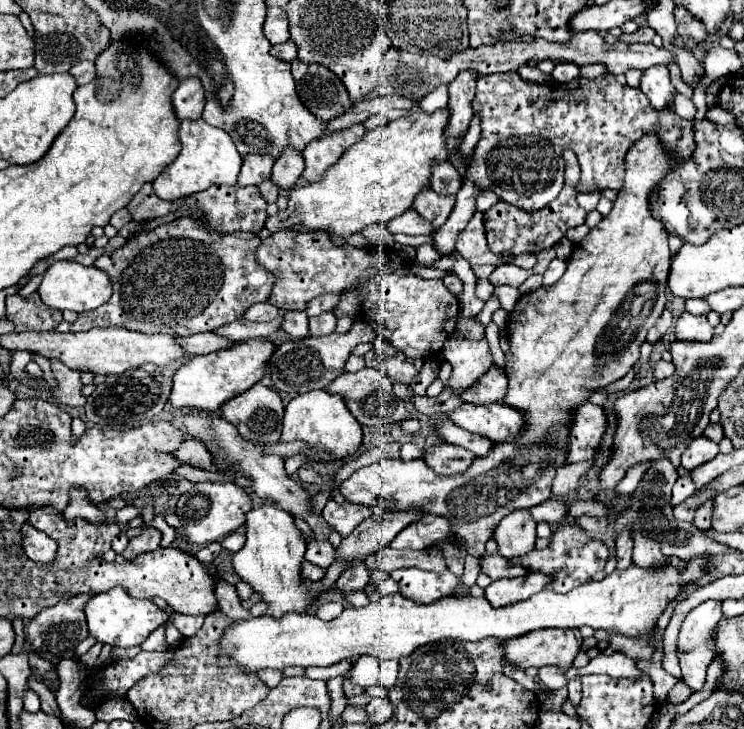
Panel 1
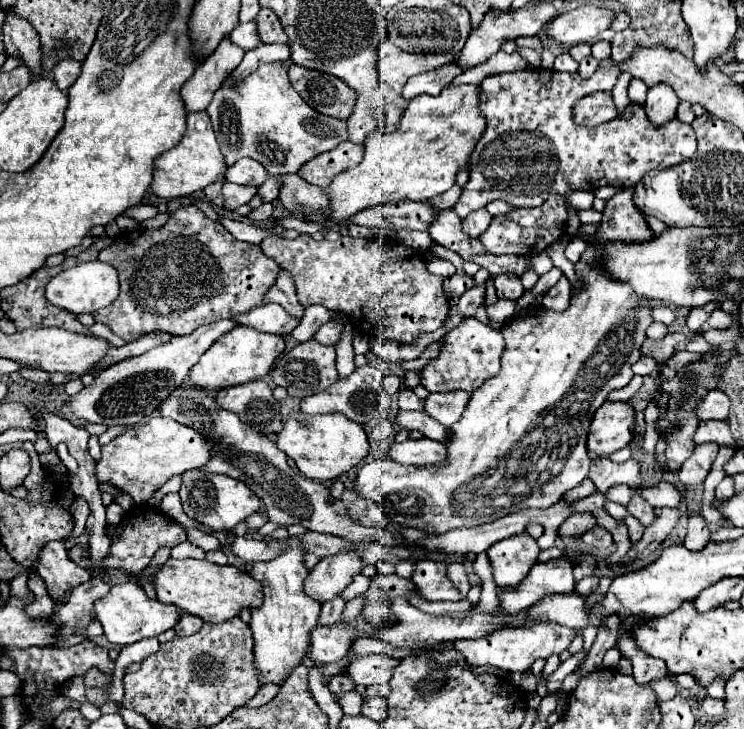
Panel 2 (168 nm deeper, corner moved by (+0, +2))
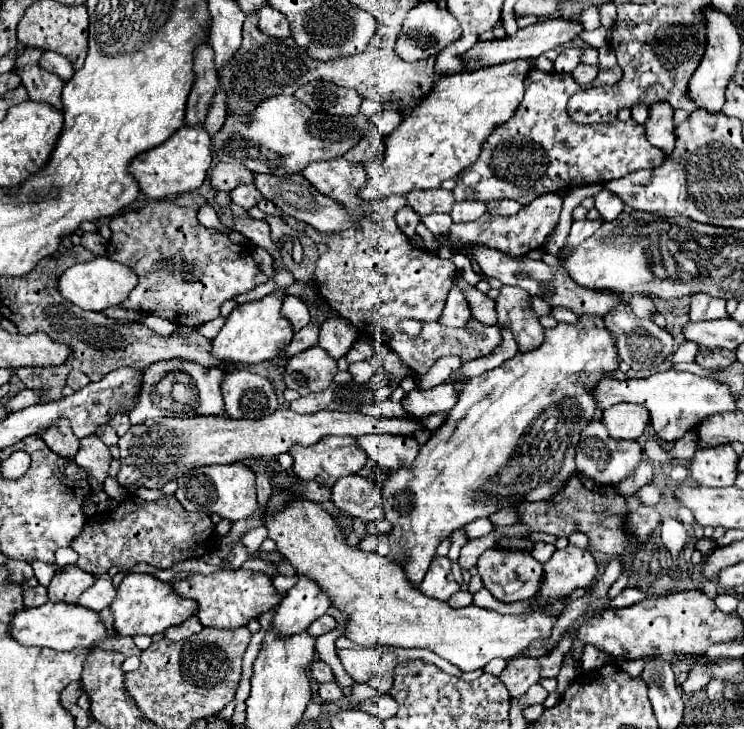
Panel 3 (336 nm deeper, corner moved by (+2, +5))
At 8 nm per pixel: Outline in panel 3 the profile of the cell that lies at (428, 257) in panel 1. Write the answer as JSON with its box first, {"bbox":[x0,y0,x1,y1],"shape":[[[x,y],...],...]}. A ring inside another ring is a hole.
{"bbox":[454,274,498,326],"shape":[[[456,274],[456,280],[454,280],[454,286],[462,290],[462,294],[466,296],[468,304],[470,304],[470,310],[472,310],[472,316],[486,324],[486,326],[492,326],[492,324],[498,324],[498,318],[496,318],[496,302],[490,300],[486,294],[482,294],[474,284],[468,284],[460,274]]]}

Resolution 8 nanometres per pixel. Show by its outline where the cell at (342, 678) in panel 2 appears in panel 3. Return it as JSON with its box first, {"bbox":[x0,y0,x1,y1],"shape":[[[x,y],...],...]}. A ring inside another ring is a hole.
{"bbox":[312,660,336,684],"shape":[[[322,660],[312,662],[312,676],[314,676],[320,684],[322,684],[322,682],[334,682],[334,680],[336,680],[332,668],[330,668],[326,662],[322,662]]]}

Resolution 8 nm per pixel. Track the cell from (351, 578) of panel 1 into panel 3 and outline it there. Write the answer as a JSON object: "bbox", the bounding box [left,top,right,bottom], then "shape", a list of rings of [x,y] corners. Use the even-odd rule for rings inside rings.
{"bbox":[308,614,336,636],"shape":[[[324,614],[324,616],[316,618],[316,620],[314,620],[314,622],[308,626],[308,632],[310,632],[312,636],[322,636],[322,634],[330,632],[334,626],[336,626],[336,620],[334,620],[332,616]]]}

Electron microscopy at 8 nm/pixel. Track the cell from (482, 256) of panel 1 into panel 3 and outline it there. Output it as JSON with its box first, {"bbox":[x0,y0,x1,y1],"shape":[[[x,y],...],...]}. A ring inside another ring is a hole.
{"bbox":[450,202,486,222],"shape":[[[456,202],[450,216],[454,222],[472,222],[486,212],[484,202]]]}

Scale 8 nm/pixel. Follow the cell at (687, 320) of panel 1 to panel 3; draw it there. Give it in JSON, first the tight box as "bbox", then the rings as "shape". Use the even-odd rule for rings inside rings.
{"bbox":[690,292,728,322],"shape":[[[704,292],[694,294],[690,302],[690,322],[700,322],[700,320],[716,320],[728,316],[726,312],[726,300],[722,298],[712,298]]]}

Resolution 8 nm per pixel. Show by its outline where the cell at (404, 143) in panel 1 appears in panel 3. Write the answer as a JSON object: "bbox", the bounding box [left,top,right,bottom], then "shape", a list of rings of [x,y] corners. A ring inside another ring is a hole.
{"bbox":[358,60,532,202],"shape":[[[514,60],[440,78],[386,138],[386,156],[364,162],[368,180],[358,196],[376,202],[392,194],[406,196],[418,188],[438,188],[444,180],[456,178],[476,162],[488,134],[514,114],[524,96],[524,76],[530,70],[532,60]]]}

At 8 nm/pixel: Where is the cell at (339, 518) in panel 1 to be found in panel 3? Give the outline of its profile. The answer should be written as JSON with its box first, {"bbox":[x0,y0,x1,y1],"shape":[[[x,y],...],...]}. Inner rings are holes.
{"bbox":[332,476,384,522],"shape":[[[344,476],[332,488],[332,502],[342,512],[364,522],[376,522],[384,514],[380,488],[362,476]]]}

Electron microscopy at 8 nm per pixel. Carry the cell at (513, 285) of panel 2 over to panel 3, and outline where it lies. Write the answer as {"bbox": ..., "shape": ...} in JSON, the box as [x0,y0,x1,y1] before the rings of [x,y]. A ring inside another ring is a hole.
{"bbox":[496,286,544,352],"shape":[[[502,286],[496,298],[498,324],[512,328],[520,352],[528,352],[540,346],[540,342],[544,340],[544,328],[540,326],[536,312],[530,308],[528,296],[530,294],[526,290],[520,290],[518,286]]]}

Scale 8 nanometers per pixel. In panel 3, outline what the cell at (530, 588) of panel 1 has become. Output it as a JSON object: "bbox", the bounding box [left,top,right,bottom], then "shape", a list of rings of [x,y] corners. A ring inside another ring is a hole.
{"bbox":[532,546,598,606],"shape":[[[576,546],[556,550],[544,564],[544,578],[532,600],[536,602],[536,606],[560,600],[574,588],[588,588],[596,580],[596,576],[598,566],[588,550]]]}

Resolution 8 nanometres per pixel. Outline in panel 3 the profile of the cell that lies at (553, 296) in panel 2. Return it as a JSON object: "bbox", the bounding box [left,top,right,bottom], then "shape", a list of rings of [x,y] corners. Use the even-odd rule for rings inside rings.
{"bbox":[552,308,578,324],"shape":[[[552,308],[552,318],[556,318],[558,322],[568,322],[568,324],[576,324],[578,320],[578,316],[570,308]]]}

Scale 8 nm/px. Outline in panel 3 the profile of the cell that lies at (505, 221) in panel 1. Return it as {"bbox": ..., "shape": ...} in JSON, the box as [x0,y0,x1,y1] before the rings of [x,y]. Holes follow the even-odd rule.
{"bbox":[450,192,562,256],"shape":[[[548,192],[527,206],[522,206],[520,212],[514,216],[492,216],[486,212],[476,222],[454,224],[450,228],[450,234],[452,234],[452,240],[458,240],[458,242],[476,242],[476,244],[484,244],[488,248],[496,248],[510,256],[524,256],[530,250],[544,246],[546,238],[552,234],[554,226],[558,224],[560,212],[562,212],[562,196],[556,192]]]}

